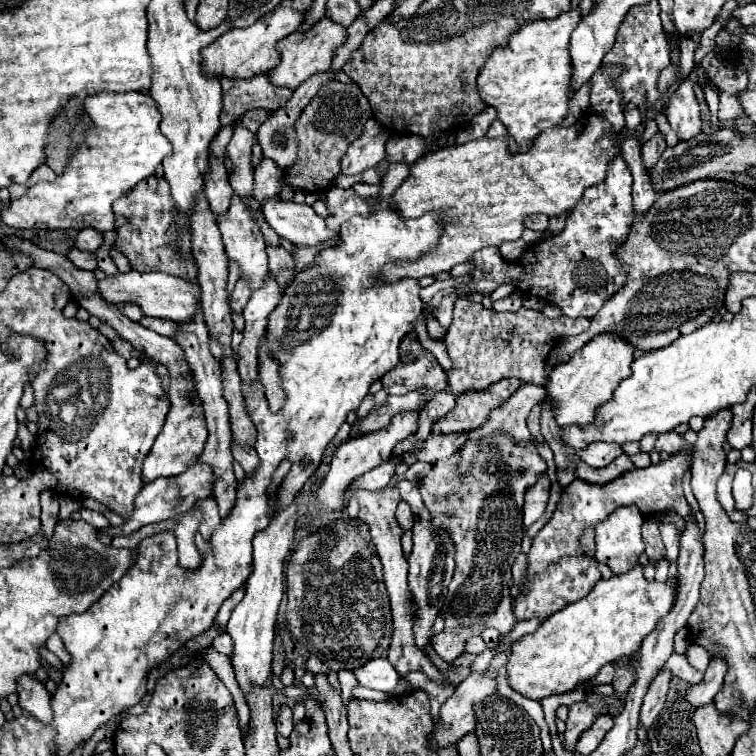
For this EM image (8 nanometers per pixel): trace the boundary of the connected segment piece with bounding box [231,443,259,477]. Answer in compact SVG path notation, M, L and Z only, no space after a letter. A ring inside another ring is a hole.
M231 445L231 451L233 451L233 457L235 461L241 463L241 467L245 469L245 473L251 477L255 473L255 469L259 467L259 457L255 453L253 447L239 447L239 445Z

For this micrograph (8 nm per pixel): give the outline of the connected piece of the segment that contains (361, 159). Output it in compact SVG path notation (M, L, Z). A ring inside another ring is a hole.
M369 119L365 125L365 131L361 137L349 147L341 161L341 171L343 175L357 175L367 167L375 167L385 159L385 143L389 135L387 131L375 121Z

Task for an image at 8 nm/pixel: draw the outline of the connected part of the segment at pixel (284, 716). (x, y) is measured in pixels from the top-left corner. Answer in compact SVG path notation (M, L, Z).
M281 707L279 709L279 715L275 719L275 725L277 725L277 733L283 735L283 737L289 737L291 731L293 731L293 721L291 721L291 709L289 707Z

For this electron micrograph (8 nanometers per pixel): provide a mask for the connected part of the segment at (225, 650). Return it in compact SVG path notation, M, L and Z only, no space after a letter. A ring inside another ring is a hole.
M223 633L223 635L215 637L213 647L215 647L215 651L219 651L221 654L233 657L233 639L231 639L229 633Z

